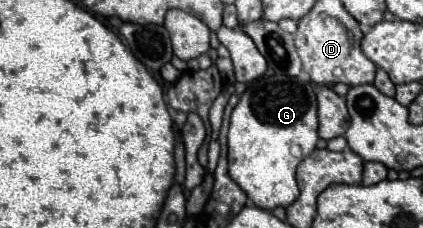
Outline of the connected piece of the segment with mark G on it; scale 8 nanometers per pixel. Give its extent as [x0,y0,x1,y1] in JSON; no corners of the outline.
[228,74,318,210]

